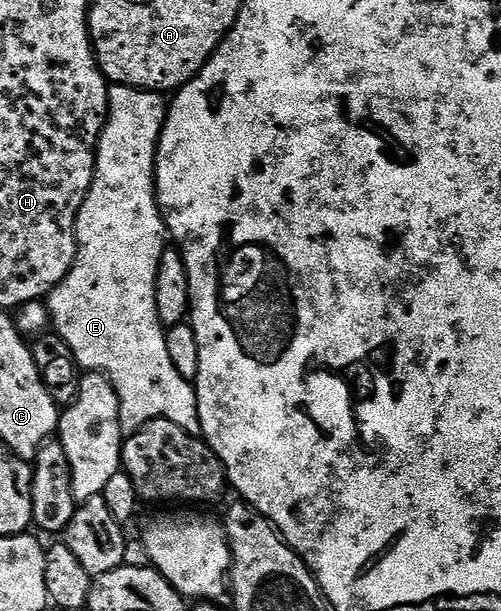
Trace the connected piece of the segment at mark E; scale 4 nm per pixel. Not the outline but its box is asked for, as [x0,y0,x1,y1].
[45,85,200,434]

